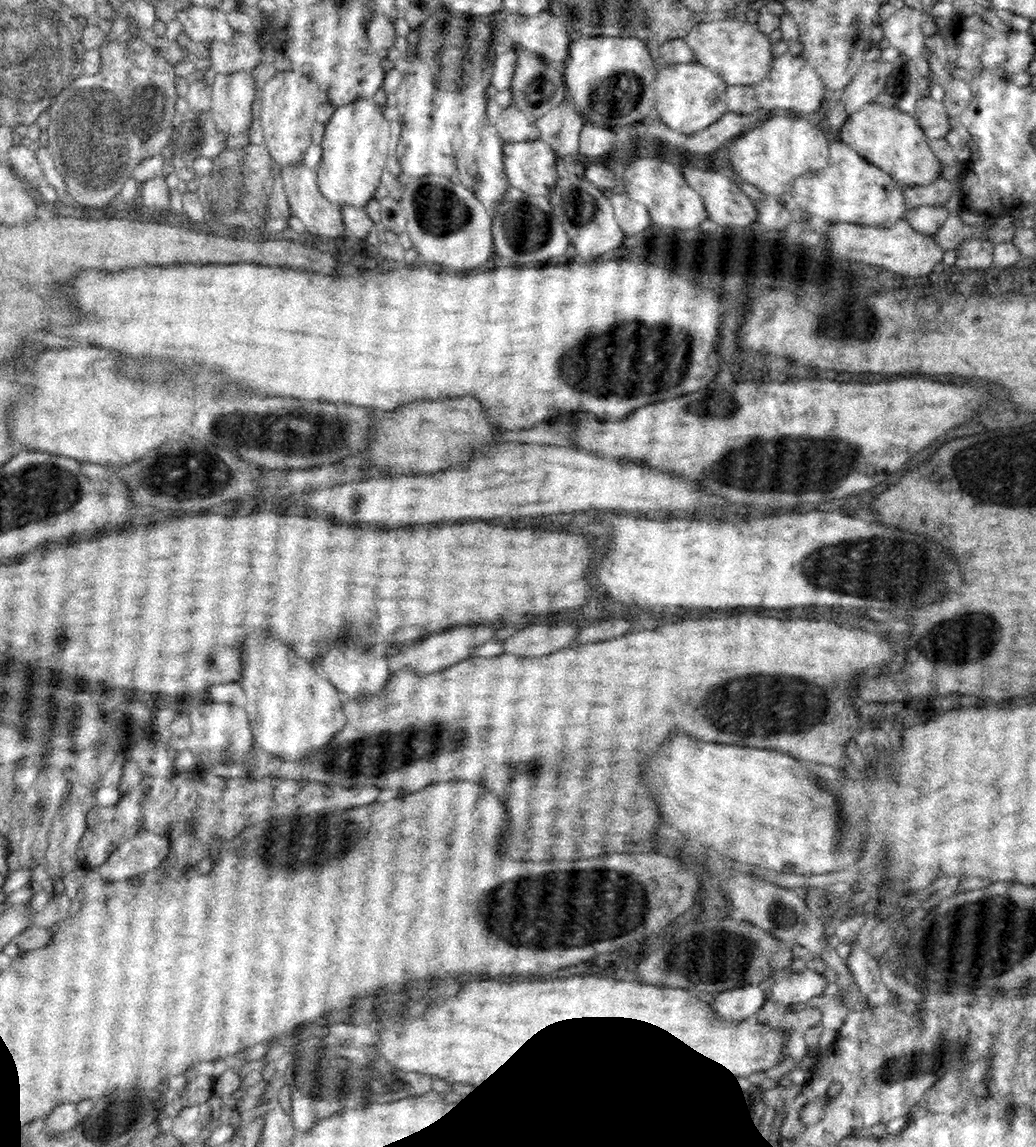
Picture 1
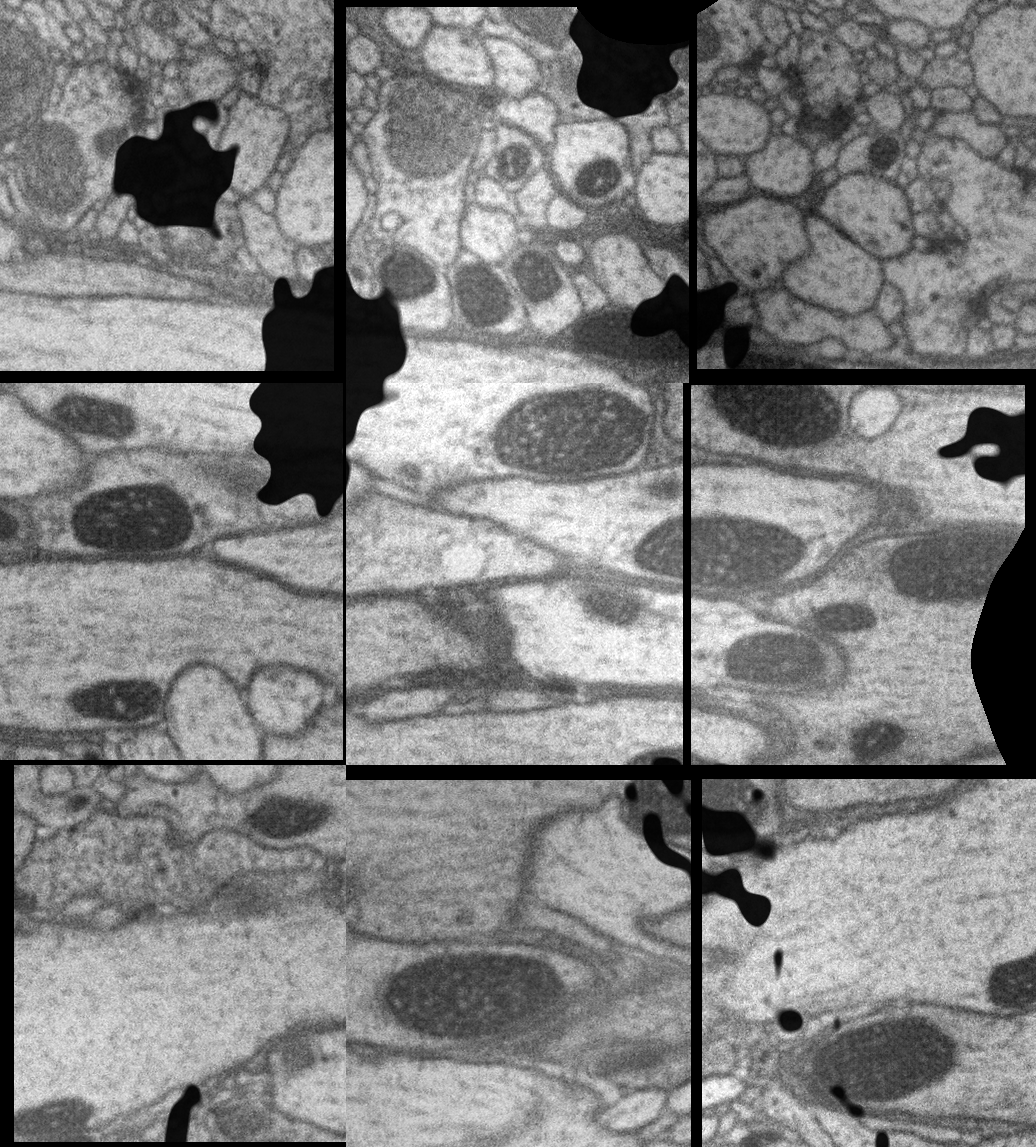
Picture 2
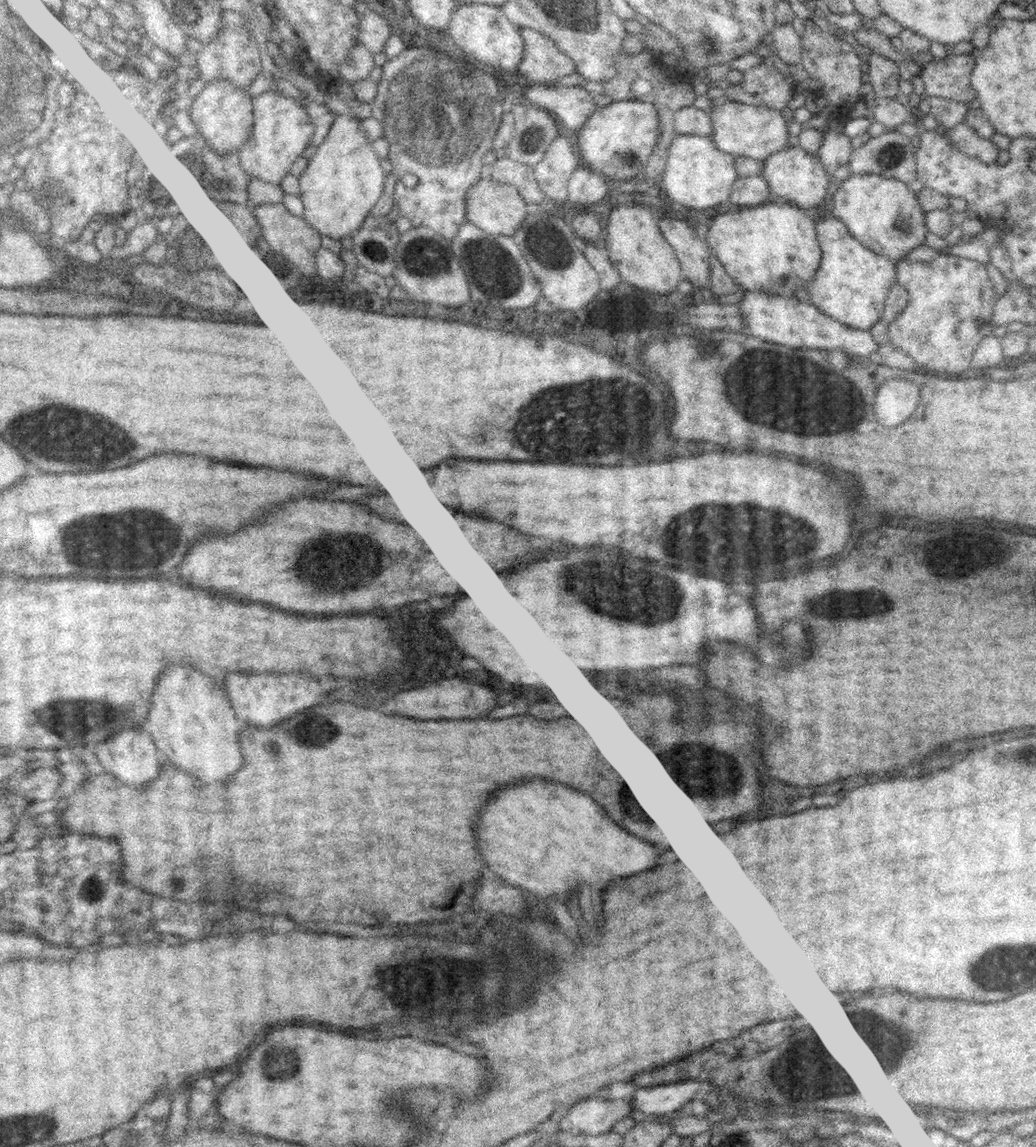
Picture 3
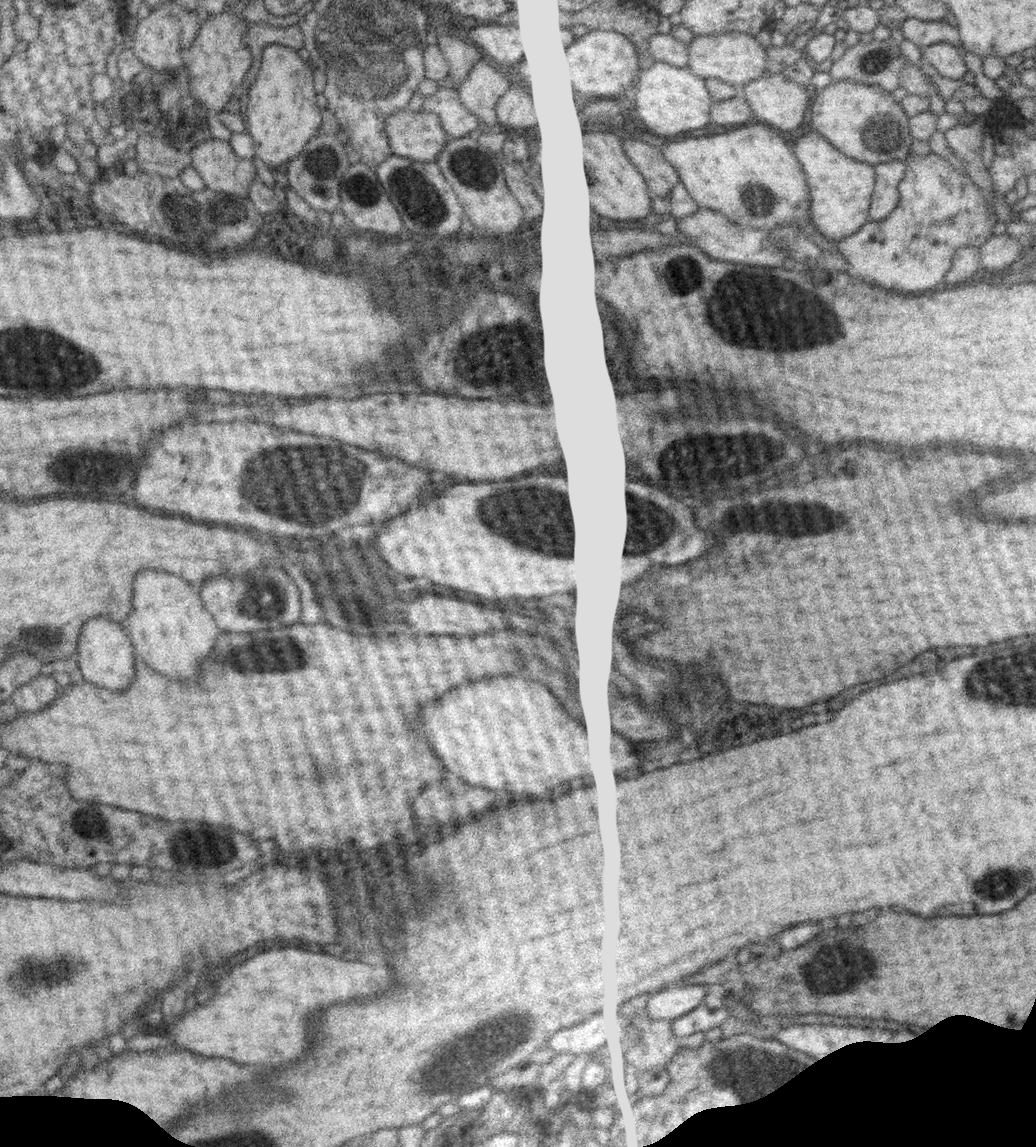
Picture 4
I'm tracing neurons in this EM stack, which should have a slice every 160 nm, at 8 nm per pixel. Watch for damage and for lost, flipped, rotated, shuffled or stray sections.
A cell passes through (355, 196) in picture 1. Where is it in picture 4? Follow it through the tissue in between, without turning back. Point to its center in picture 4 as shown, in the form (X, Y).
(284, 113)

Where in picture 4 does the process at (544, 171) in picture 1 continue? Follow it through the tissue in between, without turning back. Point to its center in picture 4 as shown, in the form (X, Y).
(419, 136)

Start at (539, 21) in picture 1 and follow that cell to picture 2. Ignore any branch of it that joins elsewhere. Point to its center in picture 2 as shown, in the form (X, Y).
(535, 114)

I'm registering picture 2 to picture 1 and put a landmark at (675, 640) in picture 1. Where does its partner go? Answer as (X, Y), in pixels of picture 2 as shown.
(606, 718)

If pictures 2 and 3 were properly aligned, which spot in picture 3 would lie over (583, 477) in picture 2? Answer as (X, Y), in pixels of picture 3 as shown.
(608, 464)

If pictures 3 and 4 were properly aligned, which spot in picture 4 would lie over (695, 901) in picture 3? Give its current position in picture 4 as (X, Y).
(717, 800)

